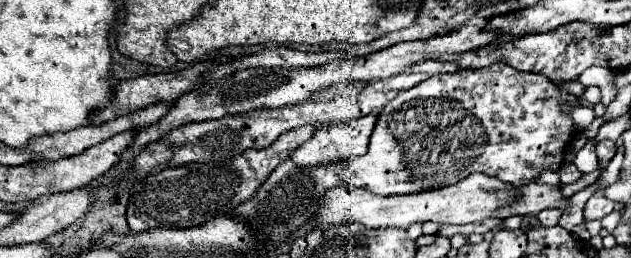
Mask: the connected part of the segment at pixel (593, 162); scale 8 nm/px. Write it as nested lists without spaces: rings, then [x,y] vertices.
[[[596,119],[590,127],[584,129],[584,135],[586,135],[586,145],[576,153],[576,159],[574,159],[574,165],[576,165],[578,171],[582,173],[590,173],[598,169],[598,158],[596,155],[596,133],[600,129],[604,121],[602,119]]]

